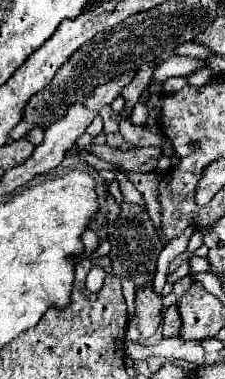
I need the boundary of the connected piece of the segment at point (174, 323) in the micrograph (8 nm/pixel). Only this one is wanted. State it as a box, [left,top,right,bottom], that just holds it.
[163,304,181,338]

